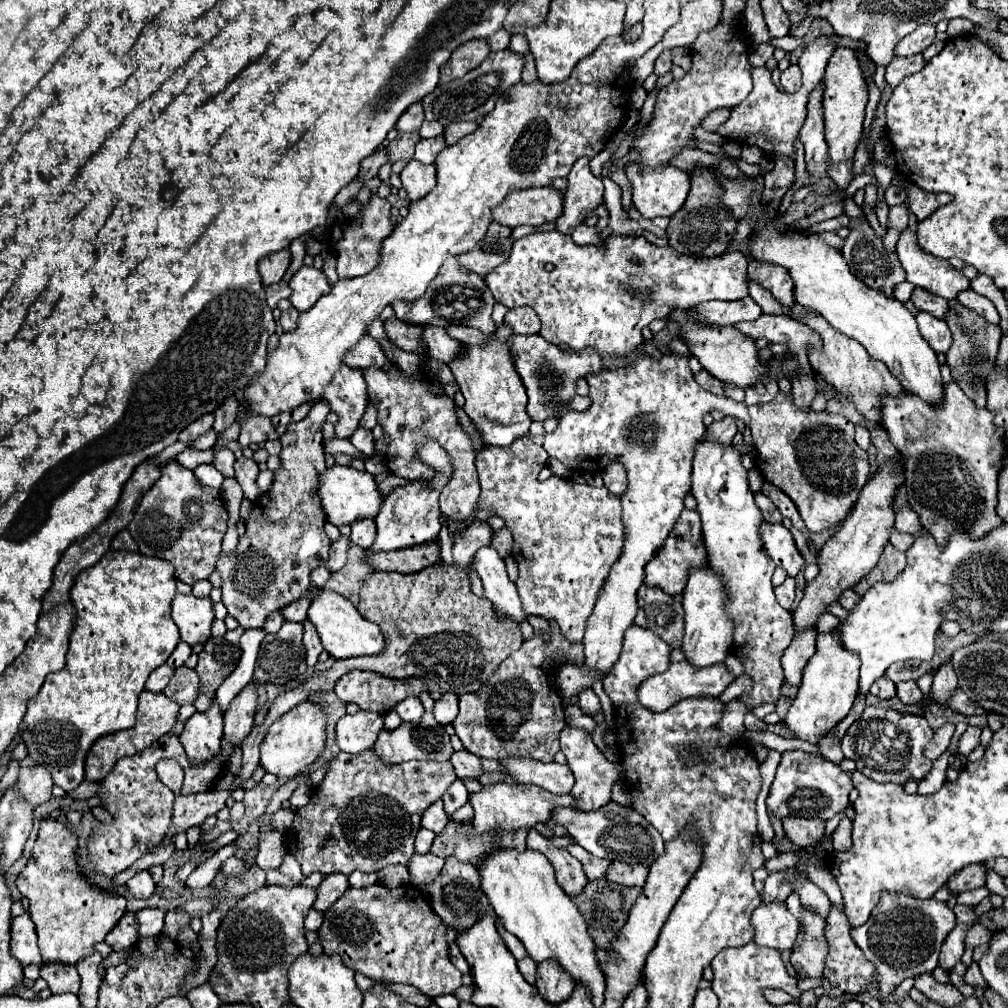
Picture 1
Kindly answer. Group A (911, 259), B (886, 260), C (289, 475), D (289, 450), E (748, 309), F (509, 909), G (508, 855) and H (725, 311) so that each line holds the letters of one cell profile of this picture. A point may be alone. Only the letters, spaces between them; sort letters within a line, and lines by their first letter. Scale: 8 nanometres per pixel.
A
B
C D
E H
F G

